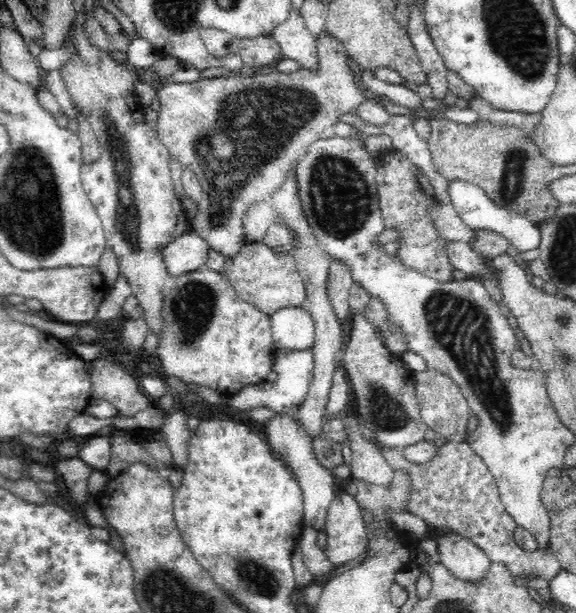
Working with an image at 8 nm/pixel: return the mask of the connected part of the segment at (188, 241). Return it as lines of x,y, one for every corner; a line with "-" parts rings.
196,231
182,233
162,249
164,267
172,279
178,279
180,275
204,269
210,251
210,245

